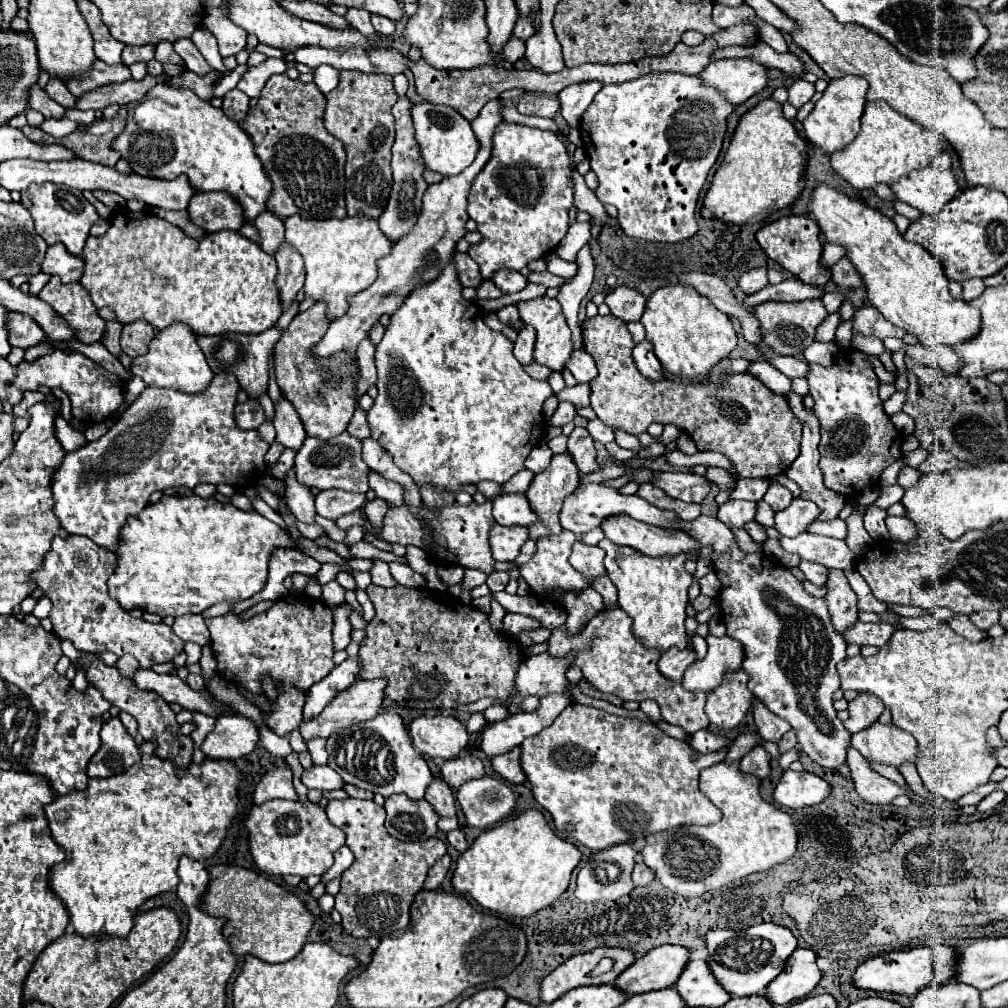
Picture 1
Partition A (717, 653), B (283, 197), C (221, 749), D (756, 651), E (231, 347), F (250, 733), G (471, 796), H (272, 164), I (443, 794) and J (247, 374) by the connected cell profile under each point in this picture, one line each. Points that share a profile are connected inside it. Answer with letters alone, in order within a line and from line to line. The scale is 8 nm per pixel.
A
B H
C F
D
E J
G
I

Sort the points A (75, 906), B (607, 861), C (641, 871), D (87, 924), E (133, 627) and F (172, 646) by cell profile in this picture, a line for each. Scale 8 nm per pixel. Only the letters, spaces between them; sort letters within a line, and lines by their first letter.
A D
B
C
E F

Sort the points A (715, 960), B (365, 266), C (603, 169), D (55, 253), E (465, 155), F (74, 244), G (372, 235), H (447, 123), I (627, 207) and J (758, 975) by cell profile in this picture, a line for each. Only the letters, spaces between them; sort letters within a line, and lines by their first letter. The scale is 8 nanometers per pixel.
A J
B G
C I
D
E H
F

